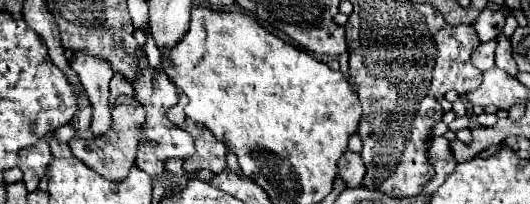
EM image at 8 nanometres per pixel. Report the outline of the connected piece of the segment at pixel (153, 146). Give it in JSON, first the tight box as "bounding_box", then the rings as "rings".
{"bounding_box":[133,67,195,177],"rings":[[[151,67],[139,71],[139,81],[133,83],[133,87],[137,89],[135,93],[135,99],[145,107],[147,111],[147,121],[143,125],[143,133],[147,135],[147,143],[143,143],[139,147],[139,153],[137,153],[137,167],[143,169],[147,175],[151,177],[161,177],[165,173],[165,161],[171,159],[171,157],[181,157],[181,159],[187,159],[195,149],[193,149],[193,137],[179,129],[175,123],[171,123],[167,119],[167,109],[173,107],[177,103],[177,87],[169,81],[169,77],[165,73],[159,73],[157,69],[153,69],[151,73]]]}

